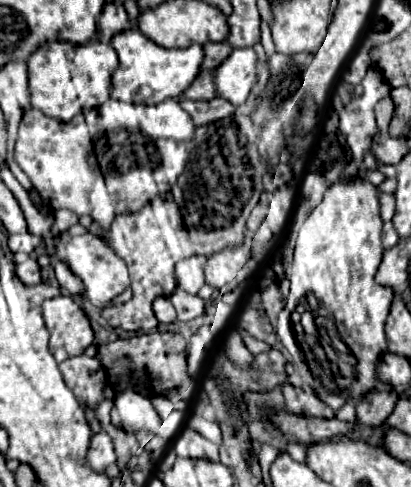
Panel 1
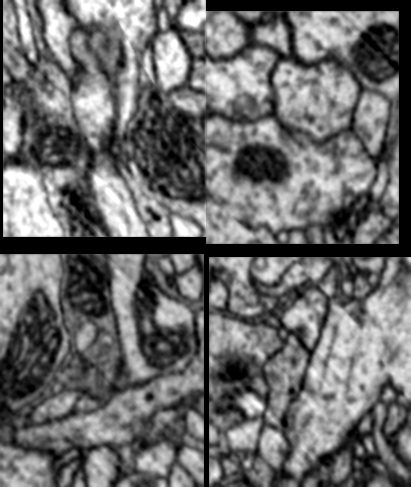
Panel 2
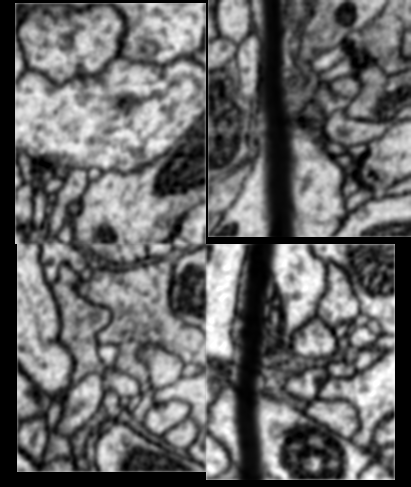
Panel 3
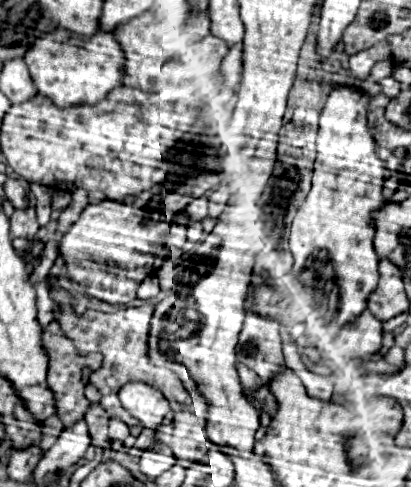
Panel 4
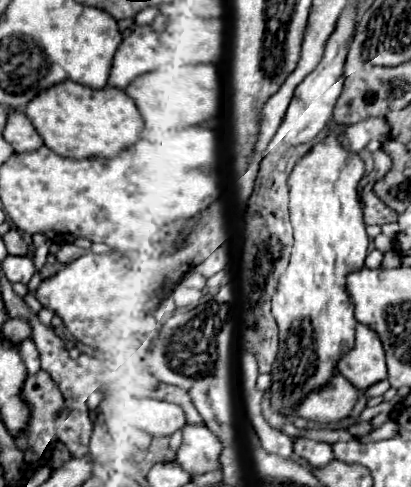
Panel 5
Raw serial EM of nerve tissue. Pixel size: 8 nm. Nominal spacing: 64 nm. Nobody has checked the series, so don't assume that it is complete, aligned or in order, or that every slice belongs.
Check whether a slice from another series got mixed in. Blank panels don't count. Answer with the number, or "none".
none

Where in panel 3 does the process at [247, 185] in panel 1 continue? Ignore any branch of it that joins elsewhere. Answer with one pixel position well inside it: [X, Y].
[139, 207]

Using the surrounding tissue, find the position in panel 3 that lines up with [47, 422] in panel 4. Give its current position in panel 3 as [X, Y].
[55, 382]

